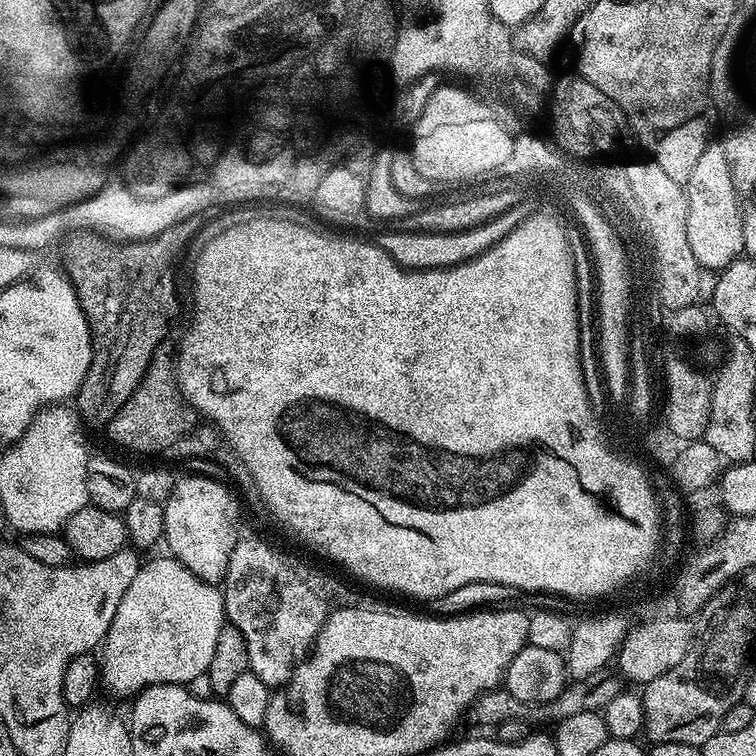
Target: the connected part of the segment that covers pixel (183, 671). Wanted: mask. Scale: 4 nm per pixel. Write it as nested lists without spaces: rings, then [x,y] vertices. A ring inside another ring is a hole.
[[[163,555],[149,564],[147,561],[134,582],[130,582],[103,638],[104,653],[98,656],[98,672],[103,687],[105,684],[116,696],[131,697],[152,684],[186,685],[192,678],[207,673],[214,646],[218,644],[218,634],[226,626],[223,591],[190,574],[190,570],[173,560],[171,555]]]

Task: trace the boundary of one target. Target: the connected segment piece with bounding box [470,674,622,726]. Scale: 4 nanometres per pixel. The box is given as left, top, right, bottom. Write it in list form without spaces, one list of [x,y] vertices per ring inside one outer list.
[[[600,674],[585,676],[583,680],[569,683],[549,704],[518,702],[518,698],[514,698],[503,687],[494,688],[491,692],[484,692],[474,701],[470,709],[470,717],[472,716],[472,720],[476,724],[489,724],[489,726],[510,722],[511,720],[526,722],[530,726],[544,726],[548,716],[553,716],[553,719],[559,722],[562,718],[570,718],[570,714],[602,710],[606,706],[606,702],[610,702],[610,698],[614,698],[622,690],[619,679],[616,679],[617,681],[603,680],[602,677],[603,675]]]

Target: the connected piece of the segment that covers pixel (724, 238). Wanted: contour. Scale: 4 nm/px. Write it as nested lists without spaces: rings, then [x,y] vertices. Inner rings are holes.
[[[710,142],[706,150],[694,165],[694,174],[690,174],[688,183],[684,185],[686,202],[686,236],[690,241],[690,250],[694,250],[694,258],[700,263],[701,269],[724,270],[734,263],[744,252],[744,235],[742,234],[742,214],[740,200],[736,196],[736,187],[732,181],[732,171],[728,161],[728,149],[723,143]]]

